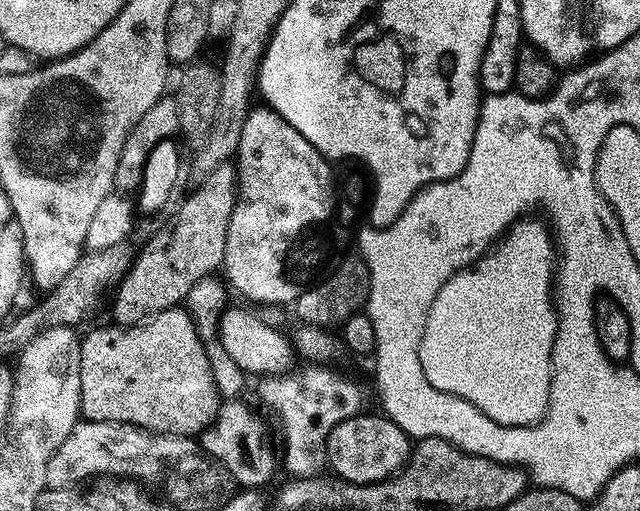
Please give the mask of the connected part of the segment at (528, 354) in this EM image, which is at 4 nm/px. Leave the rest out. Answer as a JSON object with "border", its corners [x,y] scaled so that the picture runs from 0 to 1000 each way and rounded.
{"border":[[[809,431],[795,444],[786,472],[775,479],[752,511],[738,524],[720,528],[680,579],[673,603],[667,611],[667,626],[661,642],[661,665],[655,673],[655,705],[661,714],[663,734],[675,757],[686,759],[700,771],[716,773],[719,779],[742,791],[750,804],[767,822],[773,822],[788,834],[831,834],[834,826],[845,824],[852,814],[859,779],[859,736],[864,726],[864,675],[870,656],[870,609],[867,583],[861,569],[867,560],[867,474],[861,464],[861,450],[850,432],[827,434],[828,431]]]}

